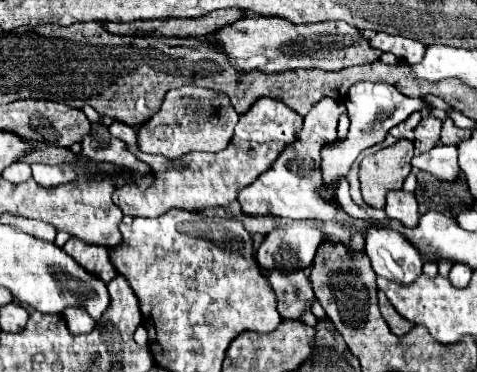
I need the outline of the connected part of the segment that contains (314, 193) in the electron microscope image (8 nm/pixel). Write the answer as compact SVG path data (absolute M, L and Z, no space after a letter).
M325 97L311 109L311 113L305 115L303 127L301 131L297 131L295 141L283 149L283 153L277 157L271 169L239 191L237 201L241 203L241 211L245 215L253 215L253 217L275 215L275 217L287 217L287 219L321 217L321 221L337 219L341 223L349 223L353 231L361 231L363 227L363 233L367 233L365 221L349 217L339 207L337 201L335 205L327 205L327 201L319 201L319 149L323 147L323 141L333 141L337 137L337 119L343 111L345 111L345 105L341 101Z

